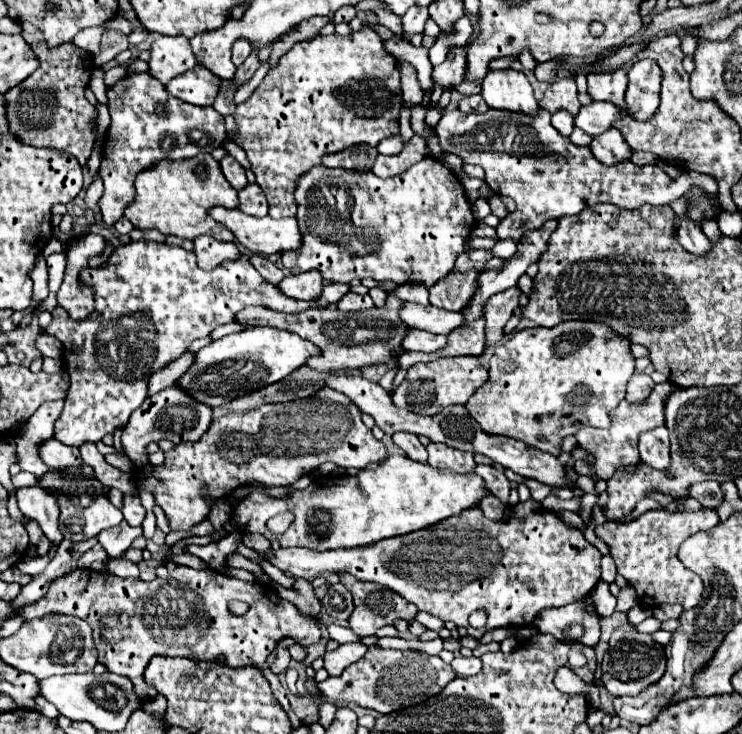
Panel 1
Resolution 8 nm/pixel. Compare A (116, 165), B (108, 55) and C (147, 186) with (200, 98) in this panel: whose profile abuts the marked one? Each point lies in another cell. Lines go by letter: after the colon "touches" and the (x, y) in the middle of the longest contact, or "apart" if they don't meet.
A: touches (184, 100)
B: apart
C: apart

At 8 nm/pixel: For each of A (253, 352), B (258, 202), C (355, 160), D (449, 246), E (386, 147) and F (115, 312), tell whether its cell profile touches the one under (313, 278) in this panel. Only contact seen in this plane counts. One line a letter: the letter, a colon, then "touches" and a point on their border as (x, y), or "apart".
A: apart
B: apart
C: apart
D: touches (309, 270)
E: apart
F: touches (300, 299)

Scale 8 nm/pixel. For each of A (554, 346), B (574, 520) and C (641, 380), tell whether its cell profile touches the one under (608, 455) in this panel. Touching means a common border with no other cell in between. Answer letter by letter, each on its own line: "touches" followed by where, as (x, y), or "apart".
A: touches (601, 427)
B: apart
C: touches (641, 402)

